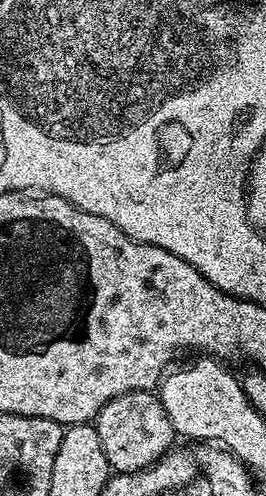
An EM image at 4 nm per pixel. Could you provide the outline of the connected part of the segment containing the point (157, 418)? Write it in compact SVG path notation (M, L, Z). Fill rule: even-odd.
M135 389L126 395L118 395L118 399L110 399L110 403L106 403L102 411L98 411L94 424L98 431L98 439L102 439L102 451L106 451L109 466L117 473L129 473L150 467L174 445L174 430L166 415L166 407L155 392L147 389Z

